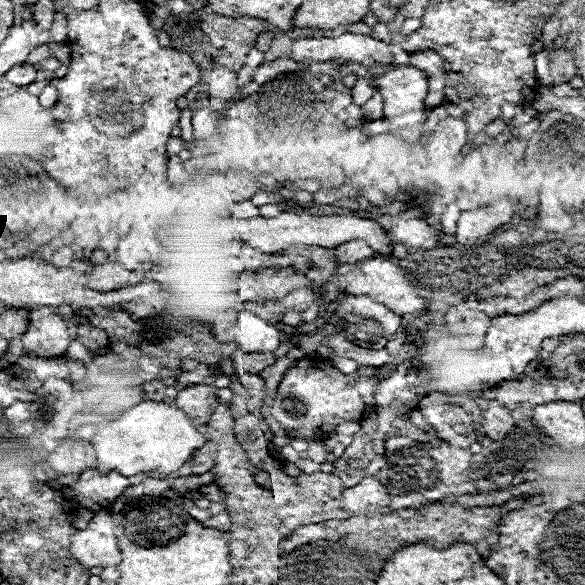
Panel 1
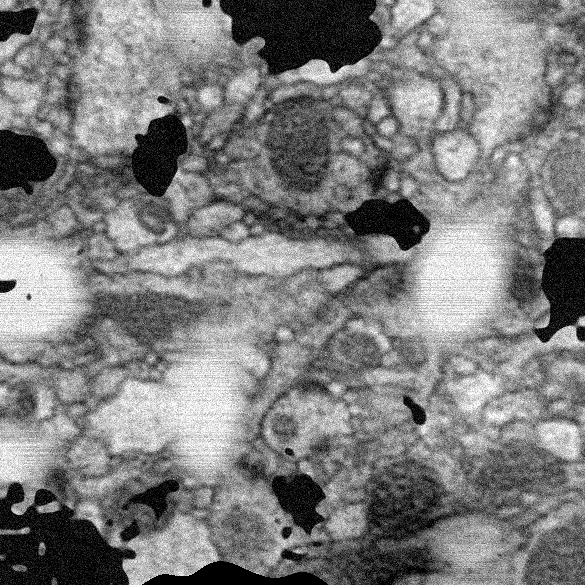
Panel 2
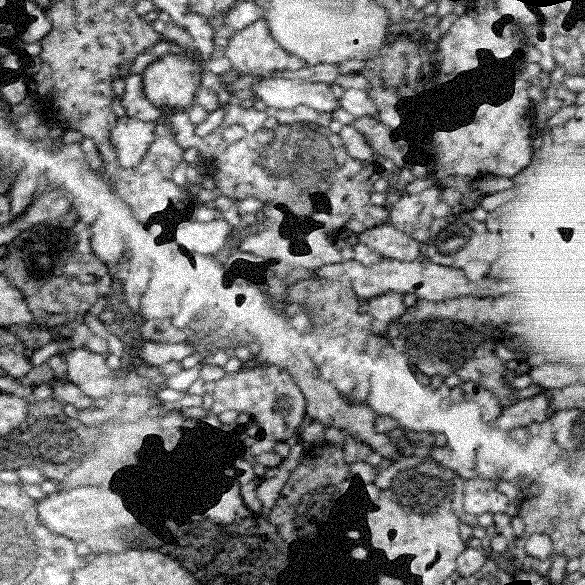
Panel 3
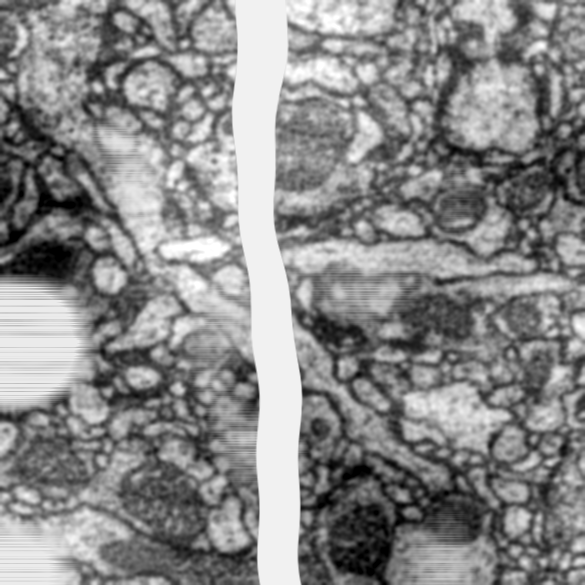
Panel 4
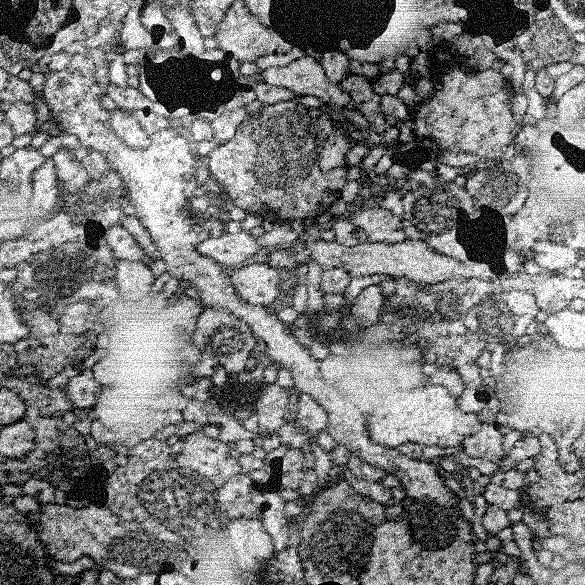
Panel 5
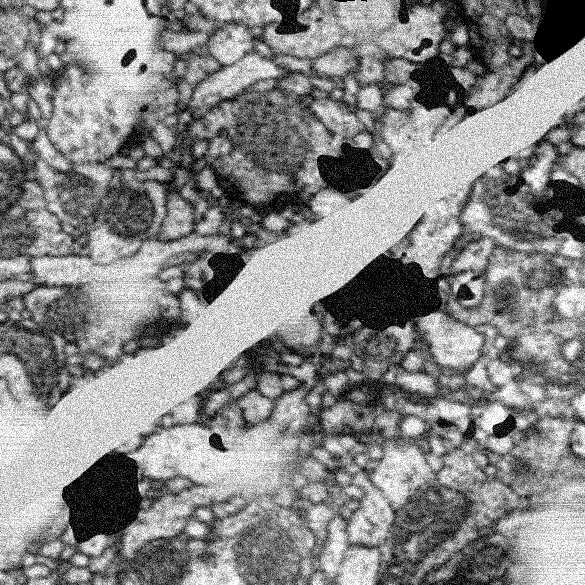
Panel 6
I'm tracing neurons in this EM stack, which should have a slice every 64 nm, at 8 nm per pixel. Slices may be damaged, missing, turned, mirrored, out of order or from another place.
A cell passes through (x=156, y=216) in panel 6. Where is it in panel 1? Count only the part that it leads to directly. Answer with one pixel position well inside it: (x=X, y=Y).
(x=153, y=236)

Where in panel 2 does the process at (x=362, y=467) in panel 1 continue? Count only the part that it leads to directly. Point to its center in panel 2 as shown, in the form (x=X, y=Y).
(x=331, y=495)

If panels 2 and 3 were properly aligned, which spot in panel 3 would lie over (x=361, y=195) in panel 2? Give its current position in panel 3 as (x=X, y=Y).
(x=224, y=183)

